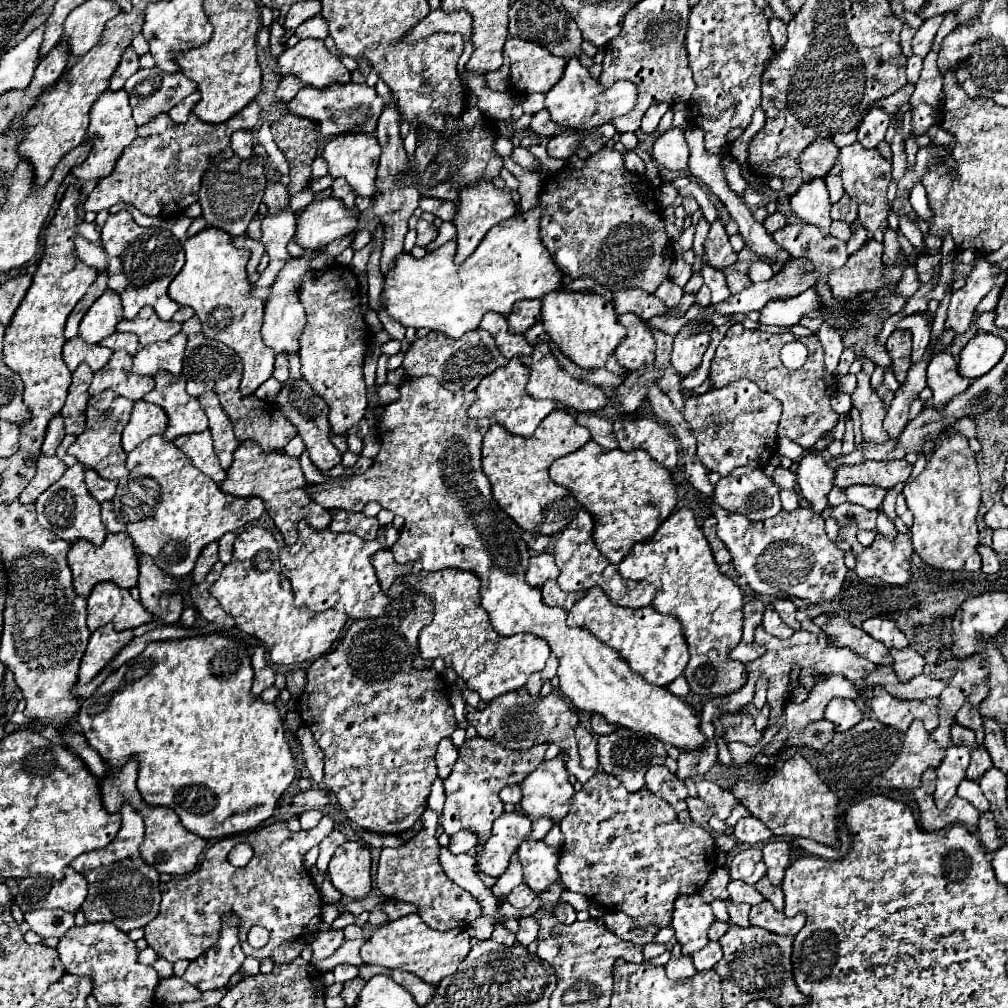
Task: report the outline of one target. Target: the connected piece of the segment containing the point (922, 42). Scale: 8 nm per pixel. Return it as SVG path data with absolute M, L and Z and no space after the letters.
M938 14L938 16L934 16L934 18L928 18L928 20L924 20L924 24L918 28L916 36L912 38L912 52L914 52L916 56L924 58L924 56L930 52L932 40L934 40L934 36L936 36L936 30L938 30L940 24L942 24L942 18L944 18L944 14Z

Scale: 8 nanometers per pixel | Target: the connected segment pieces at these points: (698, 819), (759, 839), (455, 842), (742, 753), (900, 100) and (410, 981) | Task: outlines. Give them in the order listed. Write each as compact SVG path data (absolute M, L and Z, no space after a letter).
M688 798L688 810L690 810L690 818L696 824L706 824L712 818L712 810L708 808L708 804L704 804L700 798Z
M748 816L748 818L740 818L734 826L734 836L748 846L754 844L766 844L774 834L770 832L770 828L766 828L766 824L762 824L762 820Z
M462 830L462 832L452 836L452 842L450 842L448 850L452 854L462 854L462 852L470 852L476 844L478 844L478 836L474 836L474 832Z
M734 742L734 744L728 744L728 748L730 748L732 758L734 758L736 764L746 764L746 762L752 762L752 760L754 760L754 764L766 766L768 760L770 760L770 758L762 752L762 750L764 750L762 744L748 746L748 744L738 744L738 742Z
M906 84L904 88L900 88L900 90L898 90L896 94L892 94L890 98L878 100L872 108L882 108L882 110L888 112L890 116L894 116L894 114L900 110L900 106L904 106L904 104L910 100L912 92L914 92L914 86L912 86L912 84Z
M392 970L392 978L396 980L396 984L400 984L402 988L406 988L406 990L412 994L414 1002L418 1002L420 1006L428 1004L428 1002L432 1000L432 996L434 996L434 990L436 990L436 988L434 988L432 984L424 984L418 976L414 976L414 974L410 974L410 972Z

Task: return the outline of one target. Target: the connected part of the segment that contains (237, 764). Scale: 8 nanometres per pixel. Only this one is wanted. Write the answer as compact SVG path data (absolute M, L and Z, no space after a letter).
M210 634L154 642L148 644L142 654L114 670L98 690L82 702L78 724L88 744L110 768L120 770L132 756L138 758L138 790L148 804L168 806L176 810L190 832L206 840L220 840L256 830L272 816L280 796L296 778L294 756L284 738L278 708L252 696L250 688L250 654L230 636Z

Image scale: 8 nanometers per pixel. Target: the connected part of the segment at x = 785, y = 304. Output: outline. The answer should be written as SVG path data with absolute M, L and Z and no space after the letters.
M808 288L800 296L792 296L786 300L768 300L766 308L760 310L760 324L776 324L776 326L790 326L798 324L802 316L826 320L826 310L814 288Z

